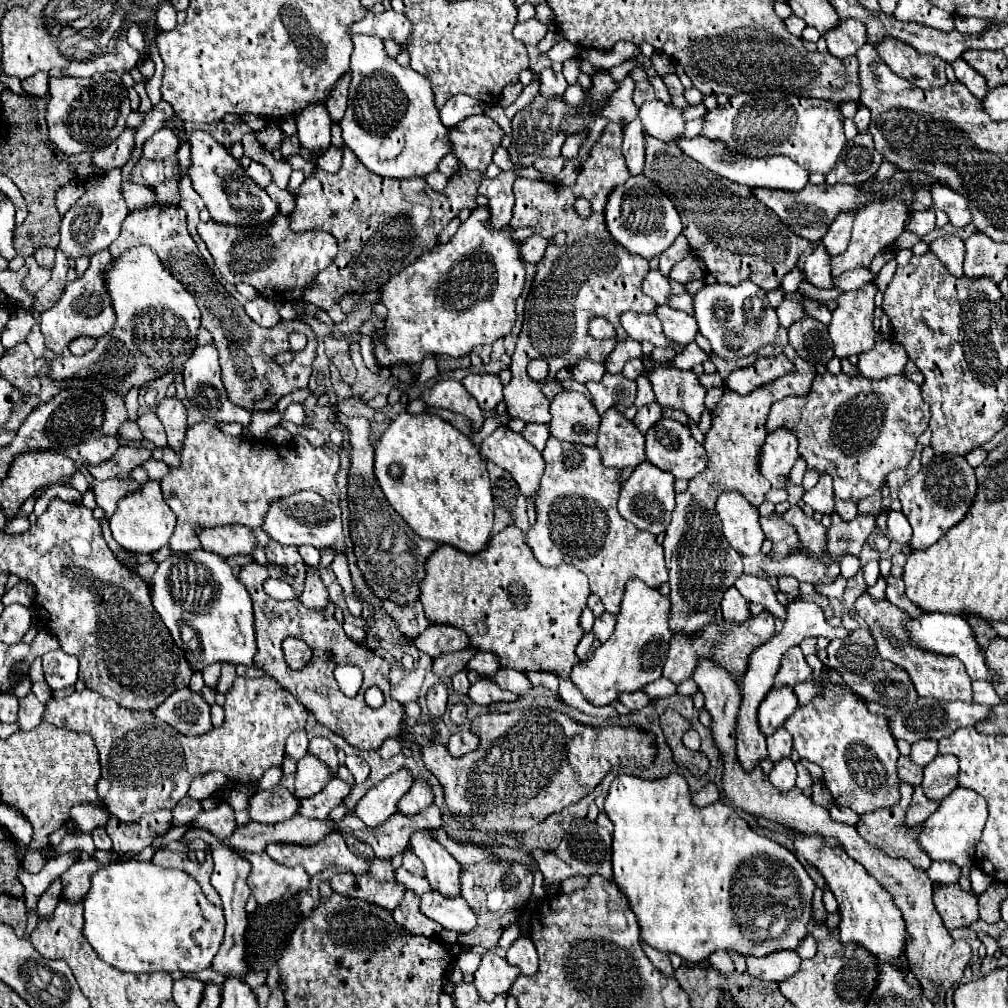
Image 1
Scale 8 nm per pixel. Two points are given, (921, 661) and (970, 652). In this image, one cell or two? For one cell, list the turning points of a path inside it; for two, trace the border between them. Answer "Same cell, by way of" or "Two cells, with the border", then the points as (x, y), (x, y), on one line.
Two cells, with the border (907, 625), (907, 632), (911, 637), (912, 643), (929, 652), (956, 656), (963, 662), (964, 667), (967, 669), (967, 674), (971, 677), (972, 681)

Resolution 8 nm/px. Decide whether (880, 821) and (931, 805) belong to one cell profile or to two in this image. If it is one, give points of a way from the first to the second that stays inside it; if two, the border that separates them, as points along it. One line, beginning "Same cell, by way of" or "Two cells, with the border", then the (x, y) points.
Two cells, with the border (915, 787), (913, 800), (911, 800), (910, 805), (906, 808), (906, 823), (910, 827), (915, 827), (922, 823), (925, 824)

